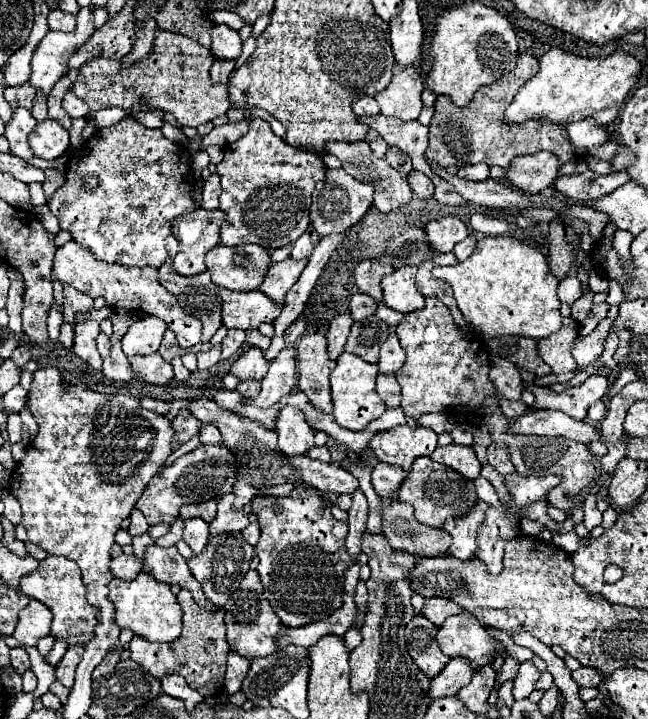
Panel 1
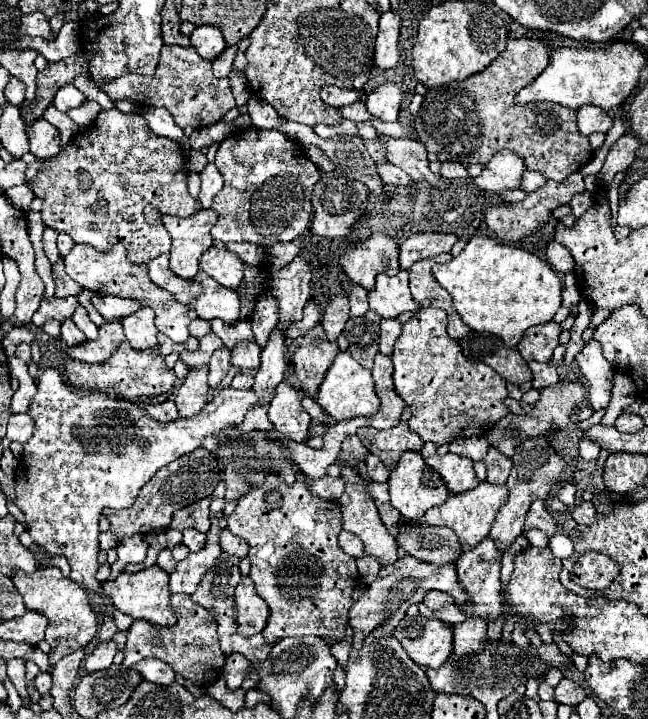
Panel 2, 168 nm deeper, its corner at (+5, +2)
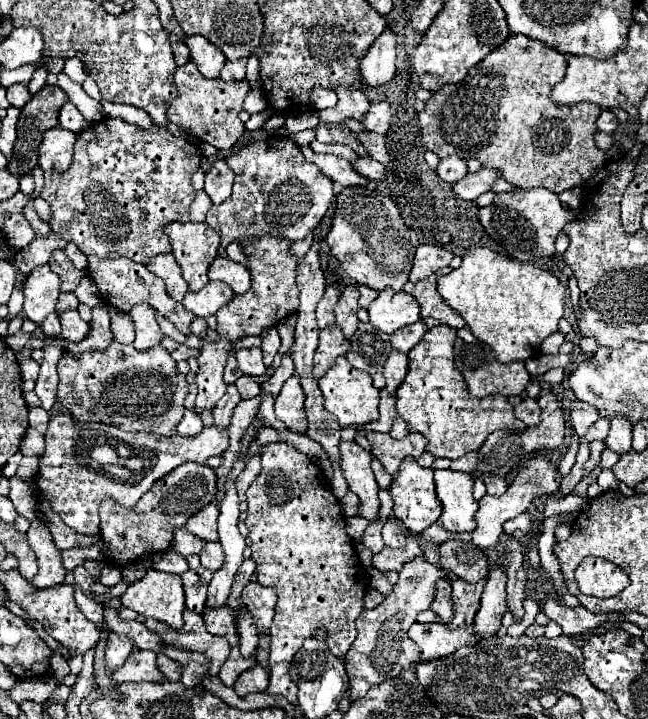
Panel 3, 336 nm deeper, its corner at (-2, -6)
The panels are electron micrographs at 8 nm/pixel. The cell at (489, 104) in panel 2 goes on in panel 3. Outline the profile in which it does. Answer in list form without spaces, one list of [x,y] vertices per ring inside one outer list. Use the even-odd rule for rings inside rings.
[[[523,34],[509,36],[501,48],[491,52],[481,64],[471,68],[459,84],[445,84],[441,90],[433,92],[427,100],[427,108],[419,114],[421,136],[425,146],[439,158],[459,156],[463,160],[475,158],[485,168],[499,168],[503,178],[517,188],[547,188],[555,194],[569,190],[573,186],[583,186],[589,176],[593,176],[599,166],[605,164],[605,152],[601,152],[593,136],[597,132],[595,120],[601,108],[595,104],[575,104],[559,106],[551,100],[551,88],[565,76],[565,56],[539,40],[529,40]]]

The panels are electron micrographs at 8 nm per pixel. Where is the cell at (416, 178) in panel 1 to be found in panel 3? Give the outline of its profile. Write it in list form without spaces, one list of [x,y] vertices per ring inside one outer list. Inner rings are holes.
[[[359,158],[359,160],[355,162],[355,170],[357,170],[361,176],[365,176],[365,178],[369,178],[369,180],[377,180],[377,182],[387,176],[385,166],[379,164],[377,160],[371,160],[371,158]]]

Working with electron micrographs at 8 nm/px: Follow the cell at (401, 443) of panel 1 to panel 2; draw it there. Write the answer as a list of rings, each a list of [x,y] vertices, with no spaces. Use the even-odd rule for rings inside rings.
[[[400,422],[398,426],[390,428],[390,430],[376,430],[376,428],[358,428],[358,438],[362,440],[362,444],[374,454],[378,456],[390,470],[396,466],[398,458],[406,452],[406,450],[416,450],[420,452],[422,448],[422,440],[416,432],[412,432],[408,428],[406,422]]]

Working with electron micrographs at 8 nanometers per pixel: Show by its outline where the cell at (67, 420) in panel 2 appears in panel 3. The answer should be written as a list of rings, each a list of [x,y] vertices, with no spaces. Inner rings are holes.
[[[55,412],[49,420],[45,434],[45,452],[39,456],[39,472],[35,474],[35,486],[41,498],[51,506],[61,520],[77,534],[99,534],[99,504],[105,498],[113,498],[123,508],[133,508],[137,500],[165,474],[175,470],[183,462],[205,462],[209,456],[223,454],[229,446],[229,430],[219,426],[205,426],[197,436],[155,436],[151,432],[125,432],[115,424],[79,422],[69,412]]]

